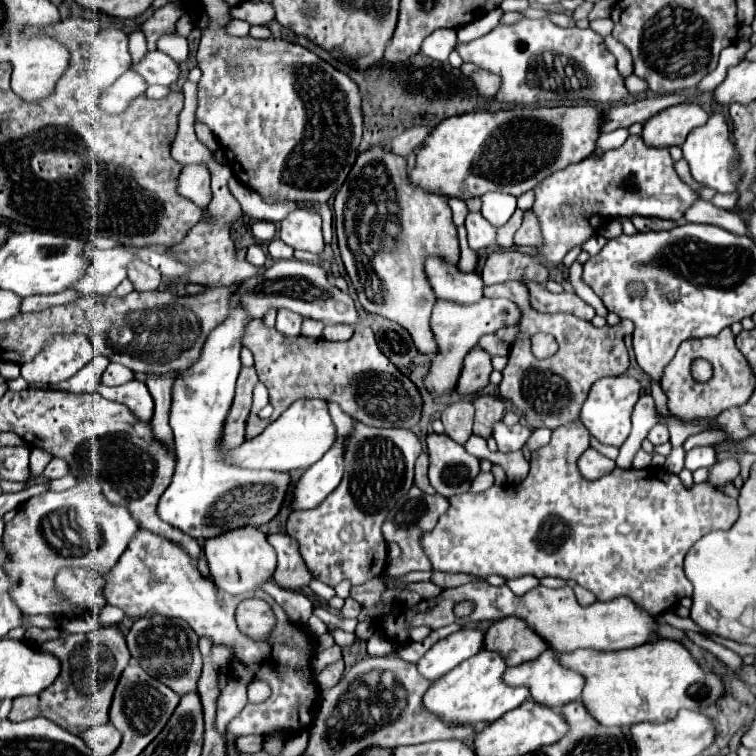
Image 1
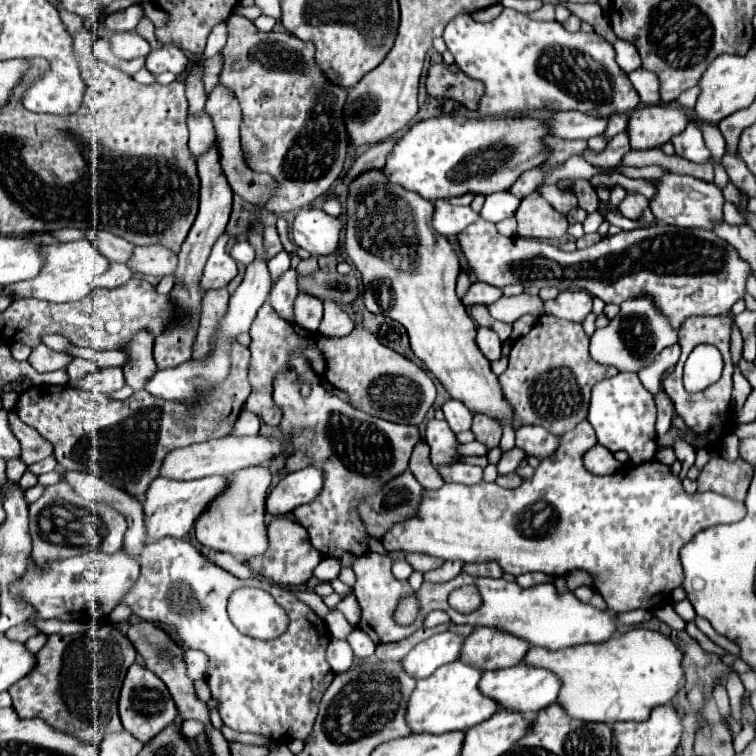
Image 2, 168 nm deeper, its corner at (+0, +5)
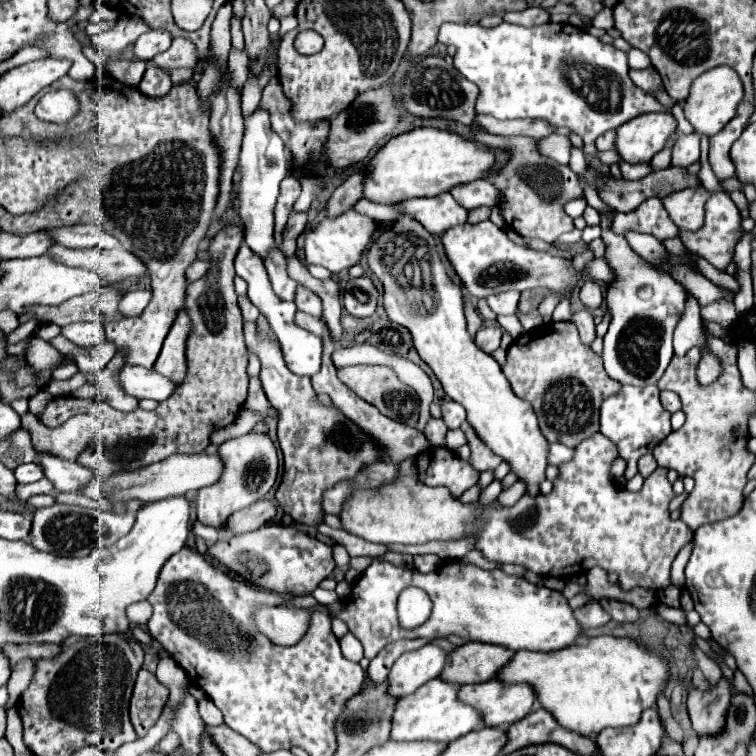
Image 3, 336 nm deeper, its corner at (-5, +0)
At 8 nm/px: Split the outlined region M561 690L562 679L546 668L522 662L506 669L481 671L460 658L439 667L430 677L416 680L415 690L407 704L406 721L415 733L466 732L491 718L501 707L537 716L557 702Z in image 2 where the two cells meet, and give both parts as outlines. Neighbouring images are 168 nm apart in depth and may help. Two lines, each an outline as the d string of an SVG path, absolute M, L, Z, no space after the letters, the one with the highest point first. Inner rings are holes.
M456 659L436 669L430 677L416 680L416 687L407 704L406 721L415 733L440 735L451 731L464 731L478 725L497 713L501 704L481 692L484 671Z
M522 662L506 669L484 671L480 689L483 694L498 700L503 709L537 716L538 713L546 710L546 707L557 702L559 691L562 690L562 679L546 668L533 667Z

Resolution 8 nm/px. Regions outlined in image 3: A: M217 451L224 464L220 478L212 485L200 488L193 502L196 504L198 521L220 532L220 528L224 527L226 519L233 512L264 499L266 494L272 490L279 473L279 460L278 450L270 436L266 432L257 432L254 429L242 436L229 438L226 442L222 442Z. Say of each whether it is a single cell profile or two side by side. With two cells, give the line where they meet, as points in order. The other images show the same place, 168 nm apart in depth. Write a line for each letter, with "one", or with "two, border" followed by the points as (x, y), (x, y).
A: one

